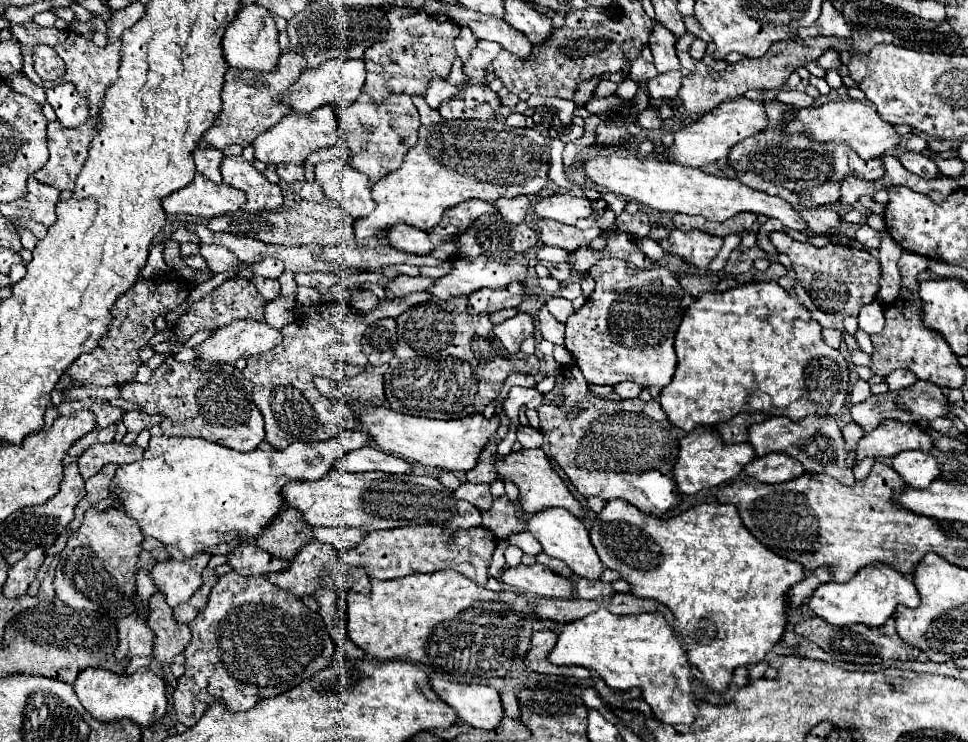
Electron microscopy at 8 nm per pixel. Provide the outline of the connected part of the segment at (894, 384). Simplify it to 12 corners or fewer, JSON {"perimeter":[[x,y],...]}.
{"perimeter":[[897,369],[885,377],[889,389],[903,389],[917,377],[909,369]]}

